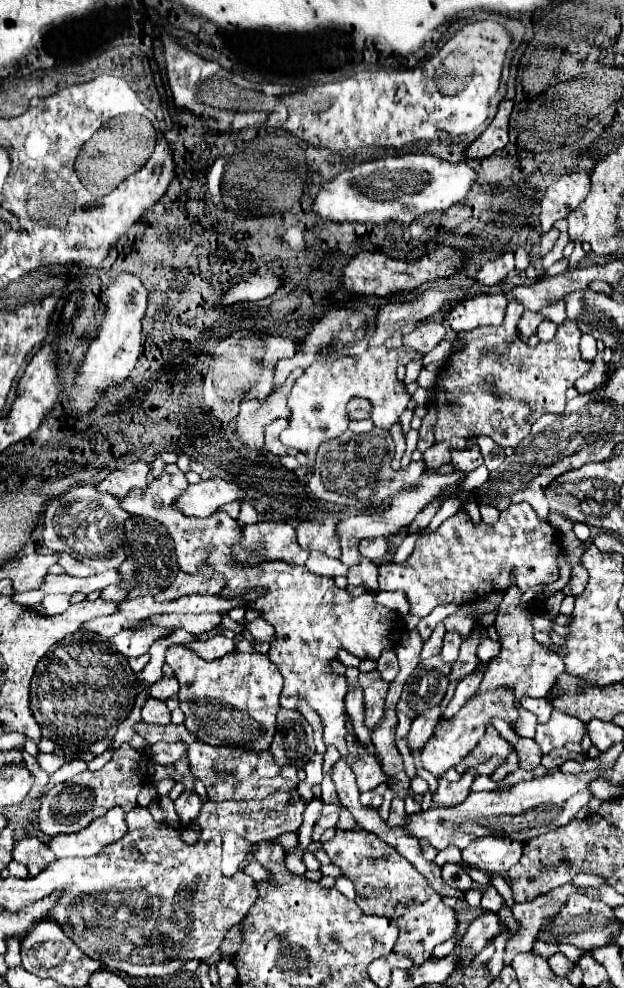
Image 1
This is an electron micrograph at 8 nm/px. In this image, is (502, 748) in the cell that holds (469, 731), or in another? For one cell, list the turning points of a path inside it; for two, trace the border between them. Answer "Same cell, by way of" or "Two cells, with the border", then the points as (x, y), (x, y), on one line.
Two cells, with the border (455, 768), (480, 743), (480, 740), (483, 740), (484, 734), (487, 732), (487, 727), (491, 725)

